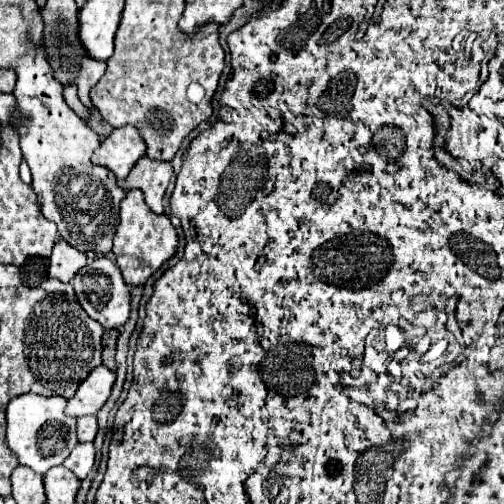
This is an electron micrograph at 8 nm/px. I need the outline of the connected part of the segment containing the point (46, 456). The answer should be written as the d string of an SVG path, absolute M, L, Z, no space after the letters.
M20 395L14 397L6 407L6 441L12 453L18 457L20 465L34 469L44 475L50 467L60 465L70 451L76 447L76 419L64 413L64 397L44 397L44 395Z

